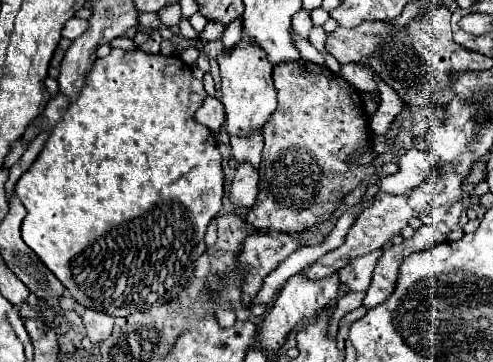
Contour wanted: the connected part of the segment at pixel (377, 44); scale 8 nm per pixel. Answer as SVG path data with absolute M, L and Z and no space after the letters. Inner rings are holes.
M432 4L412 18L404 28L396 28L388 20L366 22L358 28L336 28L328 40L326 50L340 64L362 64L370 66L382 82L392 86L406 108L438 104L448 106L454 96L452 76L438 60L438 56L466 56L470 50L458 46L452 40L450 30L450 8L448 4Z

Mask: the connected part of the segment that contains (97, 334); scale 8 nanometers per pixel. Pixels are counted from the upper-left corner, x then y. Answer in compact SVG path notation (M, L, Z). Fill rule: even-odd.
M86 310L84 316L84 326L88 330L88 338L92 342L102 342L106 340L110 334L112 334L112 326L114 326L114 318L112 316L106 316L104 312L98 312L98 310Z

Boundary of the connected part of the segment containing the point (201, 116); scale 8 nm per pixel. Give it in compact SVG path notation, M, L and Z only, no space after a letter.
M206 98L200 110L196 112L196 122L204 124L210 132L218 132L224 124L224 106L218 98Z

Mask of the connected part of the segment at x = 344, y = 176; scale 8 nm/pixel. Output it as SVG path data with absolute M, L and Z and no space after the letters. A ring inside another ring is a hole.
M306 60L280 64L274 68L272 76L278 92L278 108L262 132L264 150L260 162L260 192L256 204L248 210L246 222L264 232L274 230L292 234L326 222L352 190L370 182L370 178L376 174L376 162L354 164L350 160L354 152L364 154L368 150L370 126L358 90L354 86L348 86L342 76L330 72L326 66L318 66Z

